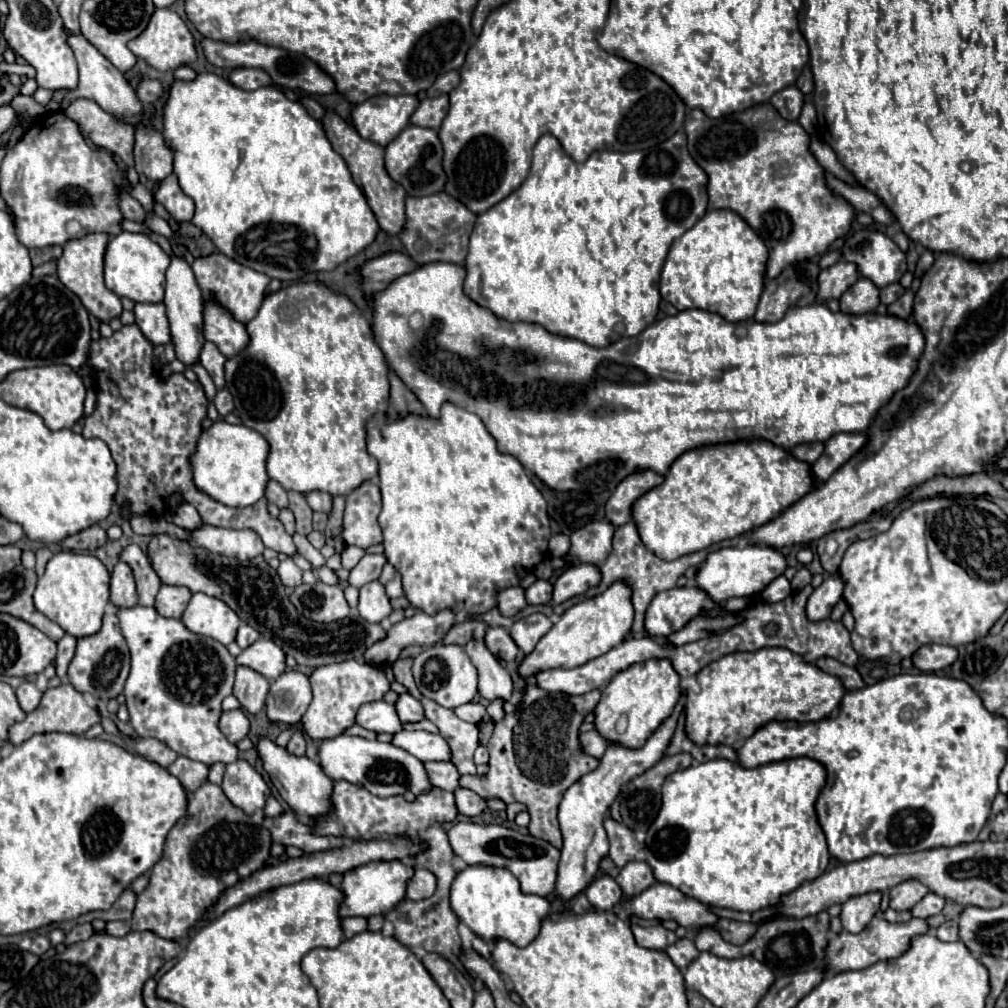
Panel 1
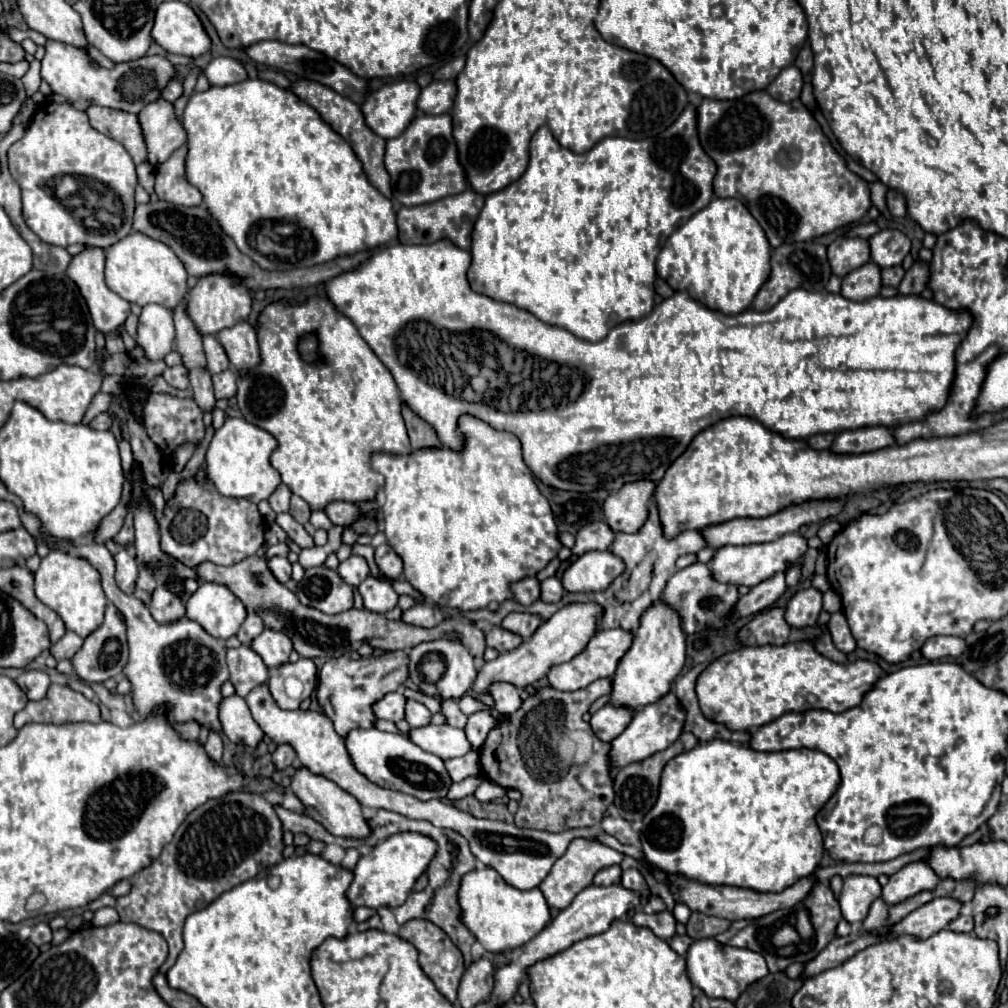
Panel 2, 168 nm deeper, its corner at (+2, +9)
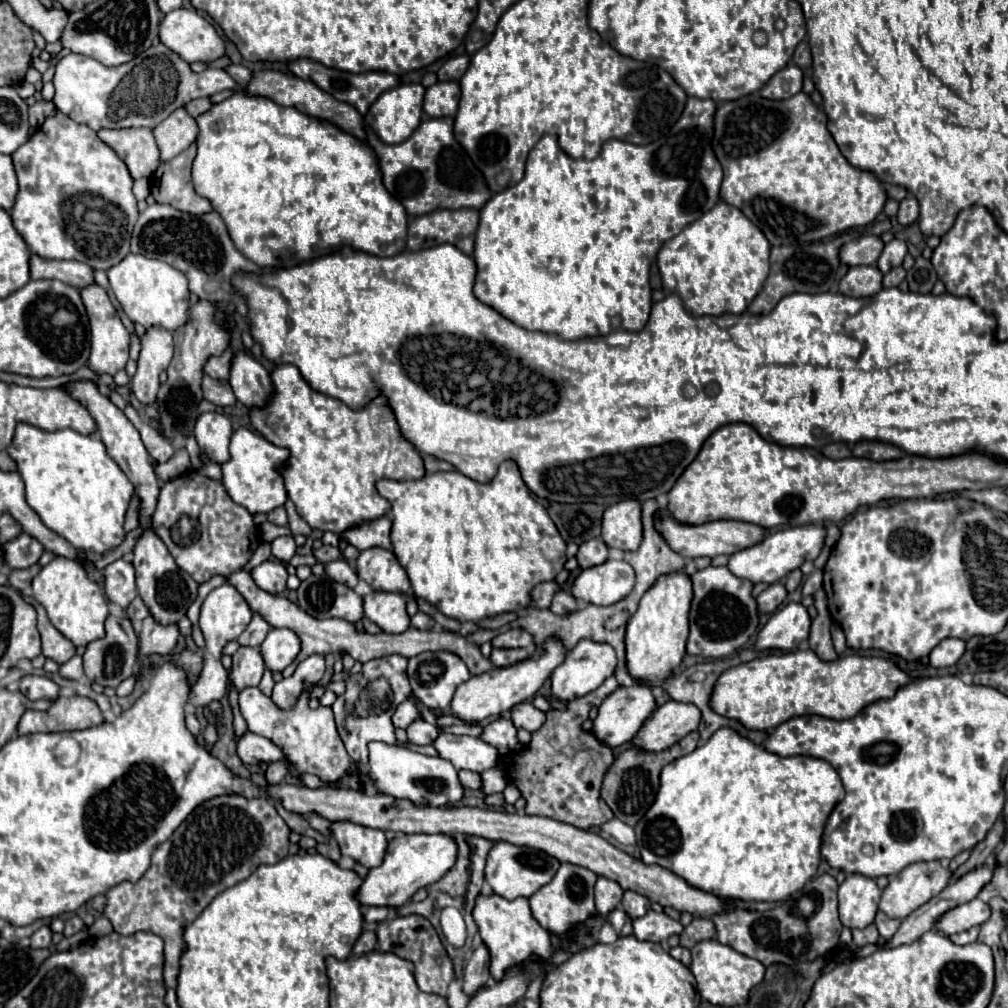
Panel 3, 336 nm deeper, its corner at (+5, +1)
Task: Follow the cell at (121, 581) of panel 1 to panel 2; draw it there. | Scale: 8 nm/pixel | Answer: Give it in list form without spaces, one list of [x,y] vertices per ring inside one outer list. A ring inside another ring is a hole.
[[[127,550],[117,552],[113,558],[115,558],[115,564],[117,564],[117,572],[115,572],[117,586],[119,586],[125,594],[133,594],[133,590],[135,590],[135,580],[137,580],[137,572],[139,572],[137,560],[135,560]]]

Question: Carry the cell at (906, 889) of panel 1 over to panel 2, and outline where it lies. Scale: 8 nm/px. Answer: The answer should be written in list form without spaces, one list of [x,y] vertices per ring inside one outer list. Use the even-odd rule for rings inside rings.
[[[911,862],[903,866],[899,872],[889,876],[887,886],[883,888],[883,900],[893,906],[915,896],[917,892],[935,890],[937,884],[939,884],[939,878],[927,866],[927,862]]]

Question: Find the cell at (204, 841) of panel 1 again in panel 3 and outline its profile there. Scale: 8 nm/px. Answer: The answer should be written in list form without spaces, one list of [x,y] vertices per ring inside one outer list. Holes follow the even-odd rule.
[[[222,794],[202,802],[176,830],[174,834],[154,850],[152,866],[138,882],[122,882],[110,892],[106,892],[106,906],[104,916],[112,922],[118,934],[132,934],[132,932],[152,932],[164,940],[164,984],[168,988],[176,988],[178,984],[178,968],[182,952],[186,950],[184,944],[184,928],[190,926],[202,910],[212,902],[212,898],[226,888],[236,886],[244,878],[248,878],[260,864],[274,864],[288,854],[290,846],[290,828],[276,812],[274,804],[268,798],[244,798],[240,794]]]

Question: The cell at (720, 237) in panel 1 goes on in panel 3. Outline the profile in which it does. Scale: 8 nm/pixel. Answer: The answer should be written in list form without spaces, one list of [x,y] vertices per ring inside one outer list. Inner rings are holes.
[[[718,202],[710,212],[688,224],[678,236],[662,246],[658,252],[658,268],[664,288],[678,294],[690,314],[742,314],[764,286],[770,272],[768,256],[770,242],[762,230],[748,222],[738,208]]]

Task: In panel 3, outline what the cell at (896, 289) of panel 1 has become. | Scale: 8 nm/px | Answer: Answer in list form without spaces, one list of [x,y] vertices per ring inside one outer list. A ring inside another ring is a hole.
[[[902,266],[898,268],[892,268],[888,274],[884,274],[884,288],[892,288],[892,286],[898,286],[902,280],[906,278],[906,270]]]

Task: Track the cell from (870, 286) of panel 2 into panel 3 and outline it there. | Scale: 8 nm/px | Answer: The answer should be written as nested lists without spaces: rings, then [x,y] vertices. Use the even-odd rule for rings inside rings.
[[[852,266],[838,288],[844,296],[874,296],[882,290],[882,272],[876,266]]]

